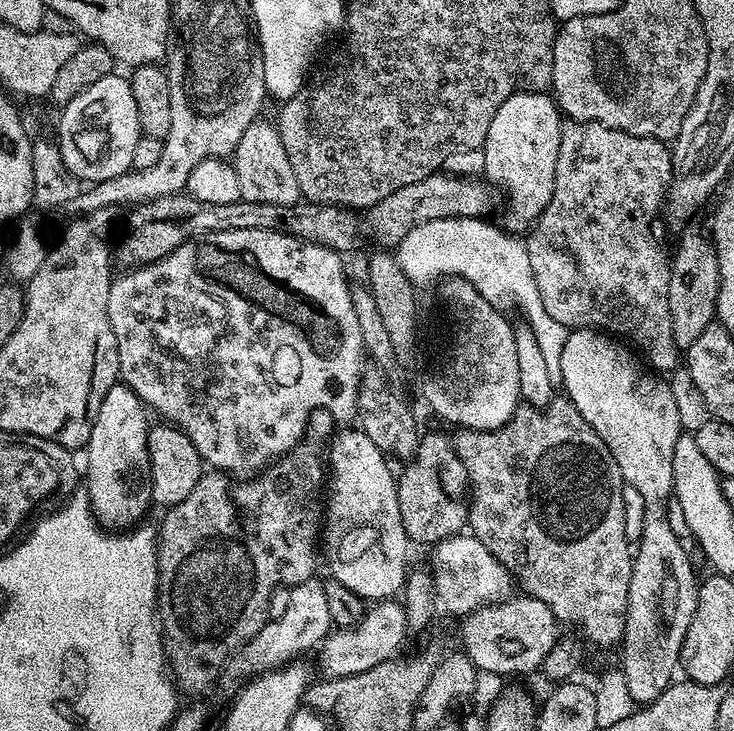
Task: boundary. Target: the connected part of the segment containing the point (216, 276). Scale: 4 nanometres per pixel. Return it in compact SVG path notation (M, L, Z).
M226 230L194 236L161 260L133 267L133 272L128 272L125 276L117 275L110 286L108 313L118 346L119 379L129 384L155 415L156 412L160 415L157 417L181 428L186 438L194 442L194 450L198 450L201 461L209 469L223 472L232 478L255 477L303 440L308 419L314 410L330 410L337 422L357 419L356 403L360 380L366 371L366 353L362 329L358 327L358 317L354 314L353 289L348 288L348 276L344 273L344 264L340 260L343 260L341 253L326 246L299 240L287 232Z

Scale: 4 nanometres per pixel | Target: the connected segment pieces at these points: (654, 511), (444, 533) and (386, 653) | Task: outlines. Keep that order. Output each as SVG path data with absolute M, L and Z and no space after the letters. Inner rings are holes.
M573 328L569 331L566 346L562 346L562 378L567 399L572 401L578 414L586 418L594 434L598 434L598 438L606 442L606 450L614 454L614 462L618 462L618 470L625 485L631 491L633 488L648 507L644 512L644 521L640 524L640 545L635 545L632 557L630 594L622 641L622 671L633 705L652 704L654 698L658 698L658 694L662 694L662 690L666 690L677 675L675 672L680 668L682 642L686 638L686 630L690 630L690 618L694 618L694 606L698 602L698 575L692 569L692 560L688 557L683 542L676 537L676 532L668 521L668 512L664 509L664 503L667 500L669 503L673 495L672 458L674 446L682 434L678 422L678 405L674 403L674 394L670 394L667 379L645 367L619 339L597 332L595 328Z
M425 431L418 442L418 450L411 460L403 465L404 473L399 473L396 493L398 494L398 510L402 514L402 526L406 530L409 541L413 545L441 544L446 538L459 536L468 524L470 507L470 485L468 471L462 458L456 453L456 446L451 435L443 436L440 432Z
M389 598L376 603L365 611L363 622L351 630L336 630L329 635L322 645L324 651L324 668L329 677L362 674L378 662L386 662L397 655L404 644L404 635L409 635L408 618L403 603Z

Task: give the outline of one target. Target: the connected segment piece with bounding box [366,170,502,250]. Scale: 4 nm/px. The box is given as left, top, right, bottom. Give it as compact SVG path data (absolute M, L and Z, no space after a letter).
M441 170L433 176L416 180L413 184L394 190L394 194L367 209L368 228L384 250L395 249L418 226L435 220L461 220L462 218L491 217L496 207L501 207L502 192L491 180L476 176L451 176L448 170Z

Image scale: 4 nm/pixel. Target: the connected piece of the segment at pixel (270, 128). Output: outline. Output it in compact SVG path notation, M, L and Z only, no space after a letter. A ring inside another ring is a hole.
M275 123L251 124L246 134L242 134L242 142L238 142L230 163L238 174L241 200L294 204L301 199L298 178L294 178L294 169L290 167L290 158L286 158L286 150L282 146L282 138L278 134Z

